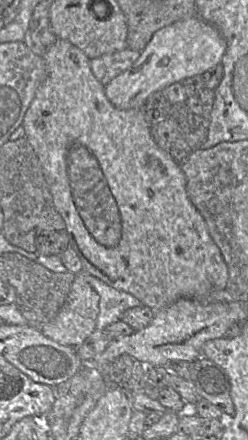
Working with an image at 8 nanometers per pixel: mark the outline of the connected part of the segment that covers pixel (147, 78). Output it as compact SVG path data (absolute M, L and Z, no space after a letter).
M198 16L179 20L156 31L134 65L105 86L105 94L118 109L139 109L151 94L221 63L225 50L226 41L213 25Z

